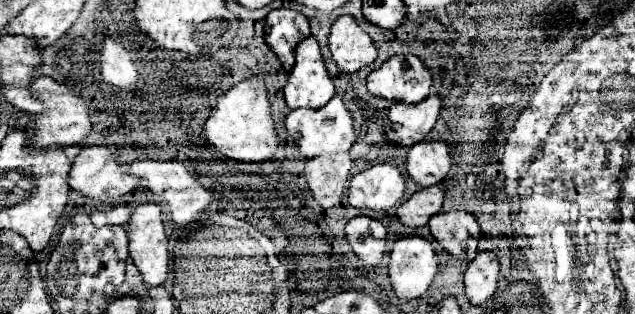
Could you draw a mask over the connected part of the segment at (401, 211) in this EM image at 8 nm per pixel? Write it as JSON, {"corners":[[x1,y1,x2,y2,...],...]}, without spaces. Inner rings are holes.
{"corners":[[432,185,418,193,414,193,406,203,402,203,396,209,396,217,406,227,422,227,428,223,428,219,442,211,444,201,444,187]]}

